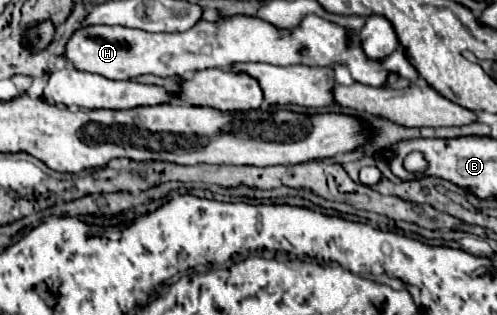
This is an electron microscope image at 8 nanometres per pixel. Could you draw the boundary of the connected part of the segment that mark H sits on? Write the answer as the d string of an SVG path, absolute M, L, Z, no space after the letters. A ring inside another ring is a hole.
M234 16L226 24L200 20L194 28L180 34L152 34L122 26L94 26L80 28L66 44L66 58L78 70L96 72L112 80L130 80L140 74L154 76L178 76L188 78L196 70L204 68L228 68L234 62L268 62L276 66L306 64L306 66L332 66L342 64L352 72L352 78L366 86L384 86L390 72L398 72L402 78L416 78L416 68L408 62L402 48L394 50L382 62L368 60L360 46L348 46L348 34L338 24L332 24L318 16L306 16L294 30L278 30L254 16Z

